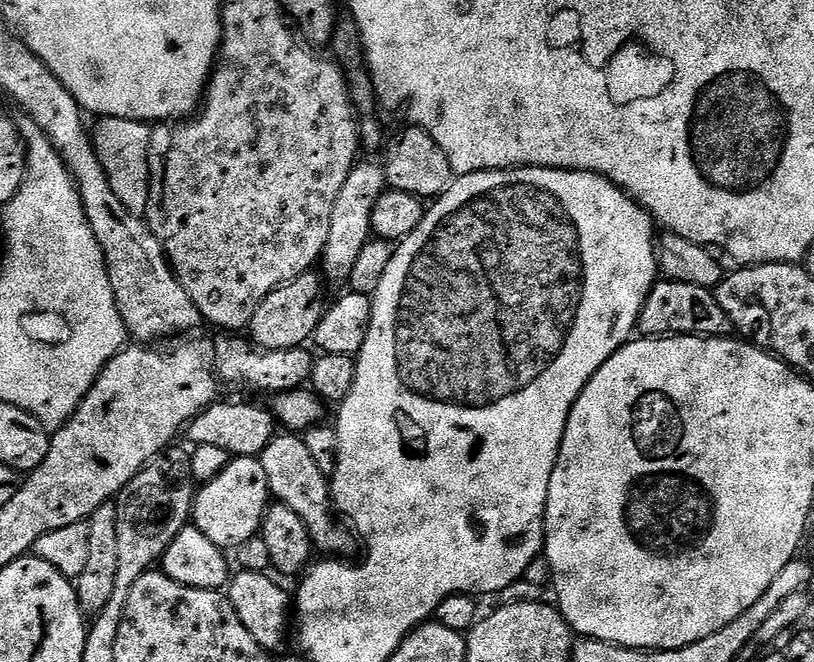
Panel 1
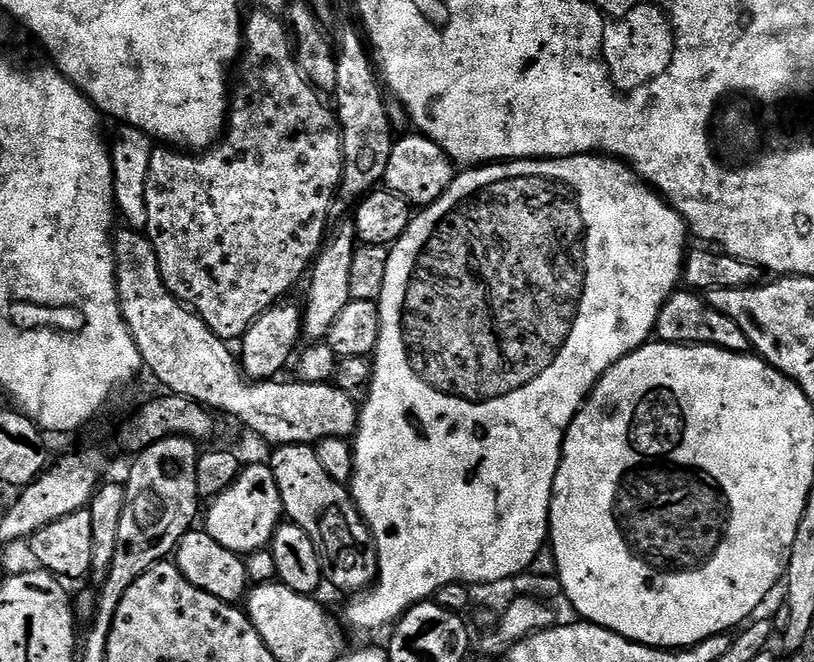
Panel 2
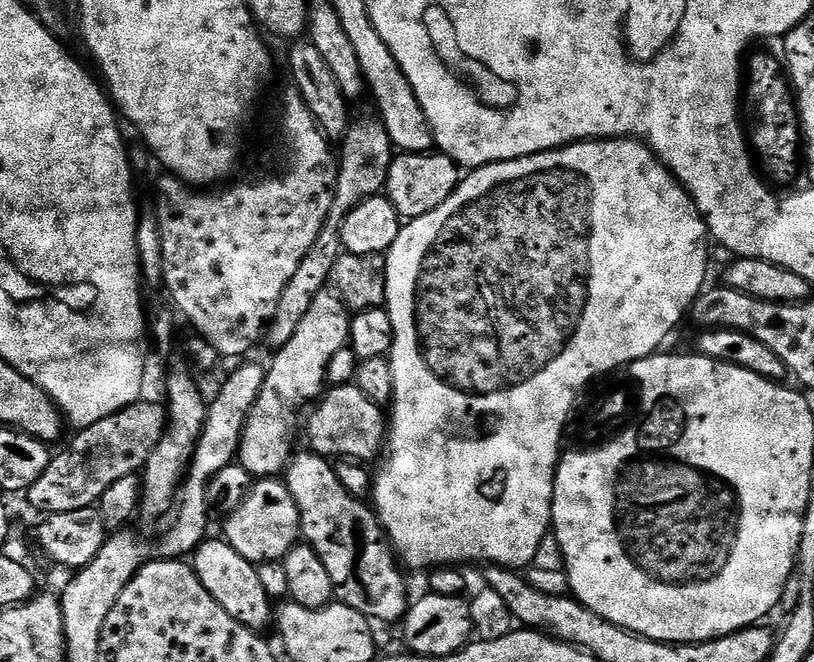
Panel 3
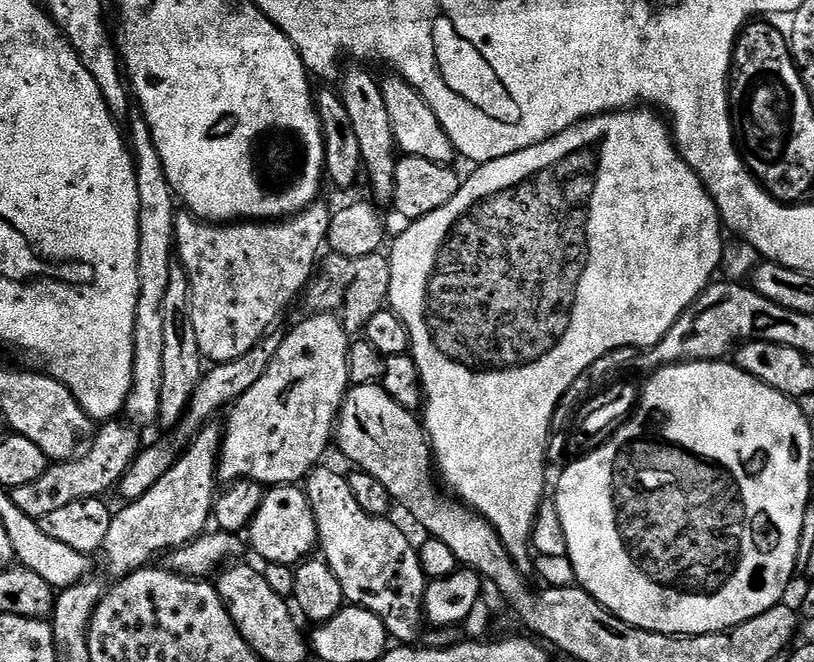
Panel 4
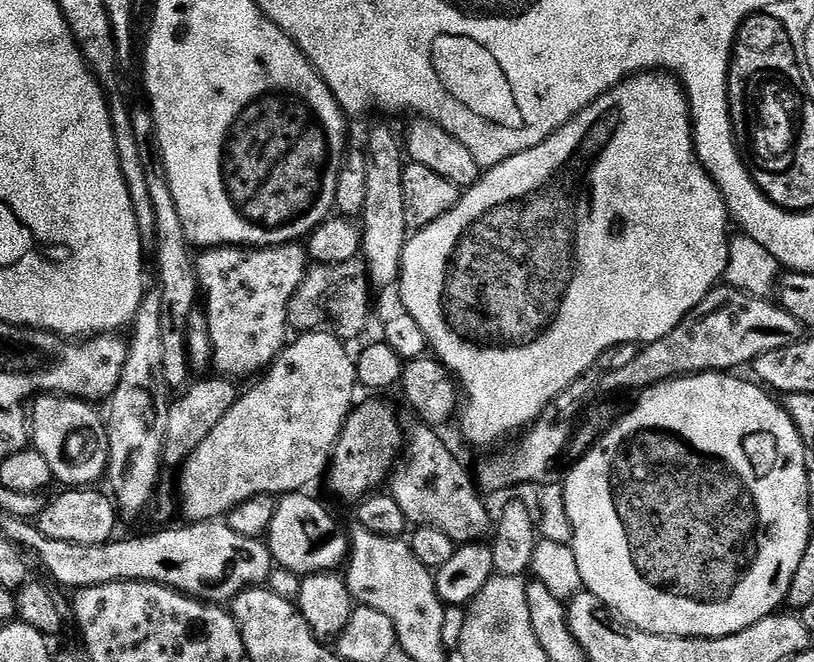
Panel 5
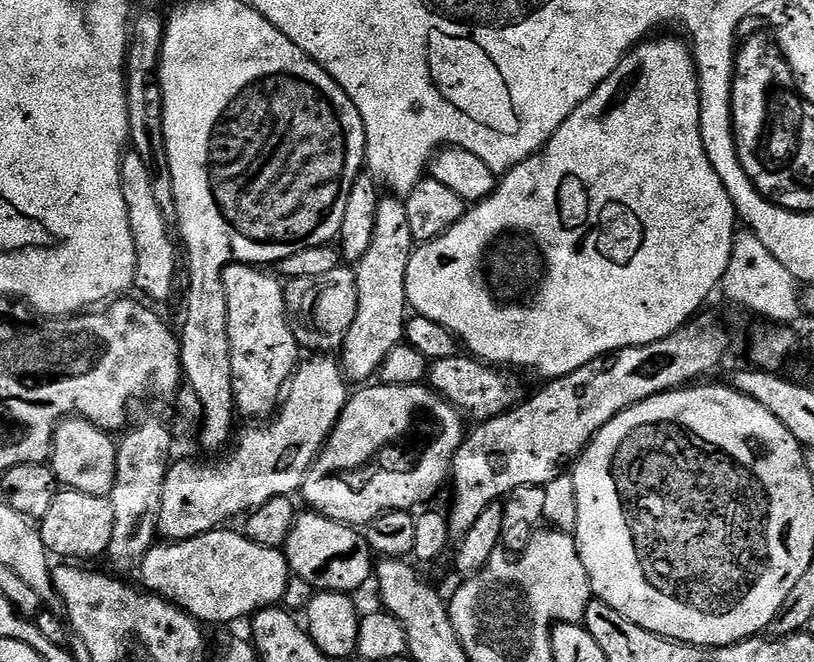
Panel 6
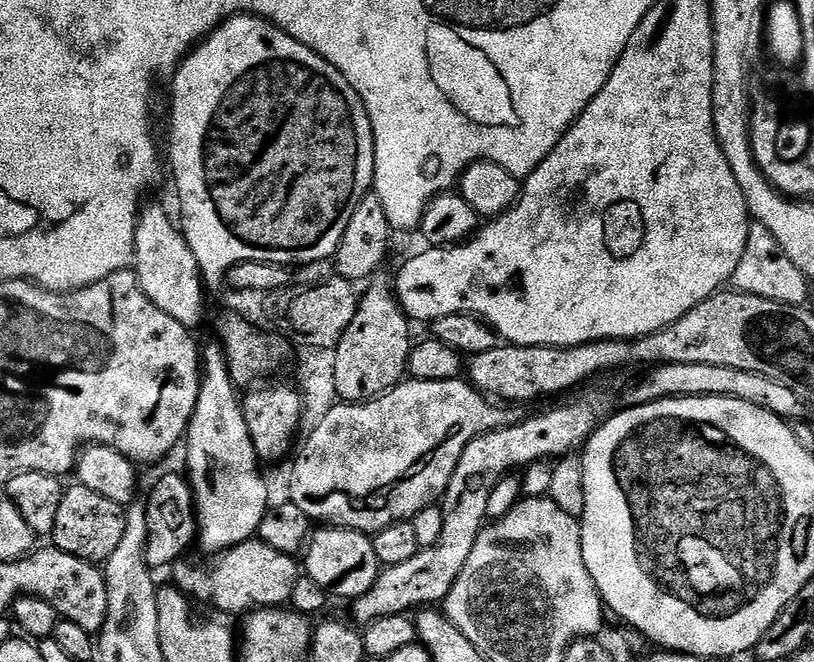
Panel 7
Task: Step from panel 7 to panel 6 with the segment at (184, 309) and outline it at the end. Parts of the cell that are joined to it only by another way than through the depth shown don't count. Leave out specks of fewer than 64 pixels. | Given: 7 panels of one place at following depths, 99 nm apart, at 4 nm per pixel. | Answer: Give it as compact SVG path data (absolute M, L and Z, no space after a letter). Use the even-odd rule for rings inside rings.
M135 150L125 151L124 158L120 162L120 189L122 190L122 198L126 198L126 210L130 214L130 226L134 234L135 287L141 288L149 296L149 298L147 297L149 301L168 300L172 296L172 287L176 284L176 248L178 252L178 244L174 239L173 229L172 232L168 229L171 228L169 220L164 217L162 209L158 206L158 201L154 198L154 189L150 182L150 170L147 168L146 162L142 162L142 154L138 154Z

